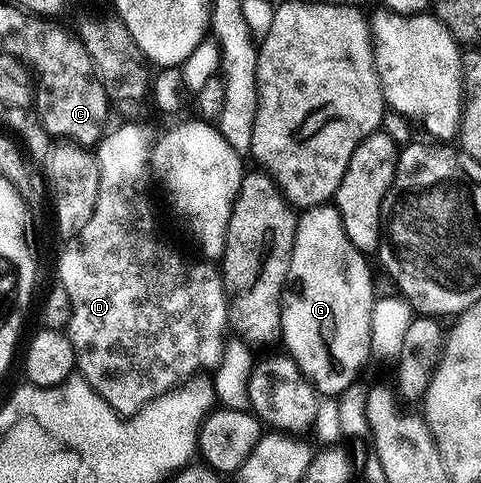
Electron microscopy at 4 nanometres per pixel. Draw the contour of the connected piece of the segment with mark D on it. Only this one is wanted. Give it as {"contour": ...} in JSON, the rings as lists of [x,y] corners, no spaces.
{"contour":[[[121,125],[118,129],[110,128],[95,146],[95,156],[99,167],[99,199],[95,199],[95,211],[79,235],[68,242],[57,261],[57,277],[60,288],[67,291],[71,299],[71,319],[67,326],[69,342],[75,351],[76,372],[97,392],[116,413],[122,417],[133,417],[148,401],[154,401],[159,395],[176,389],[178,385],[190,380],[198,372],[212,371],[217,368],[221,352],[227,340],[229,324],[229,303],[224,280],[212,264],[197,259],[197,262],[184,261],[169,245],[164,245],[157,238],[157,221],[153,218],[153,205],[149,202],[149,181],[151,182],[151,136],[141,125]]]}

